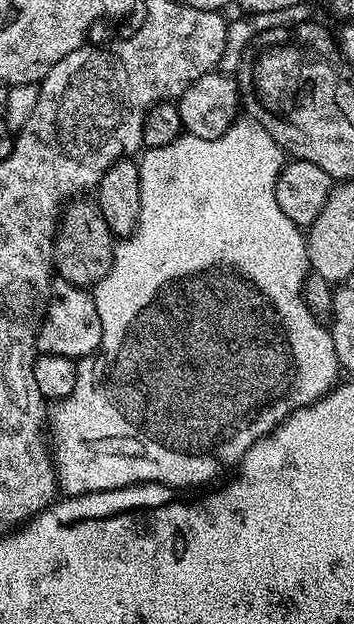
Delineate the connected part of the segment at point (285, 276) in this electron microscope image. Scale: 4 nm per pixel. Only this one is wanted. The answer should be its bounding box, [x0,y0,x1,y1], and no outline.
[53,126,336,495]

